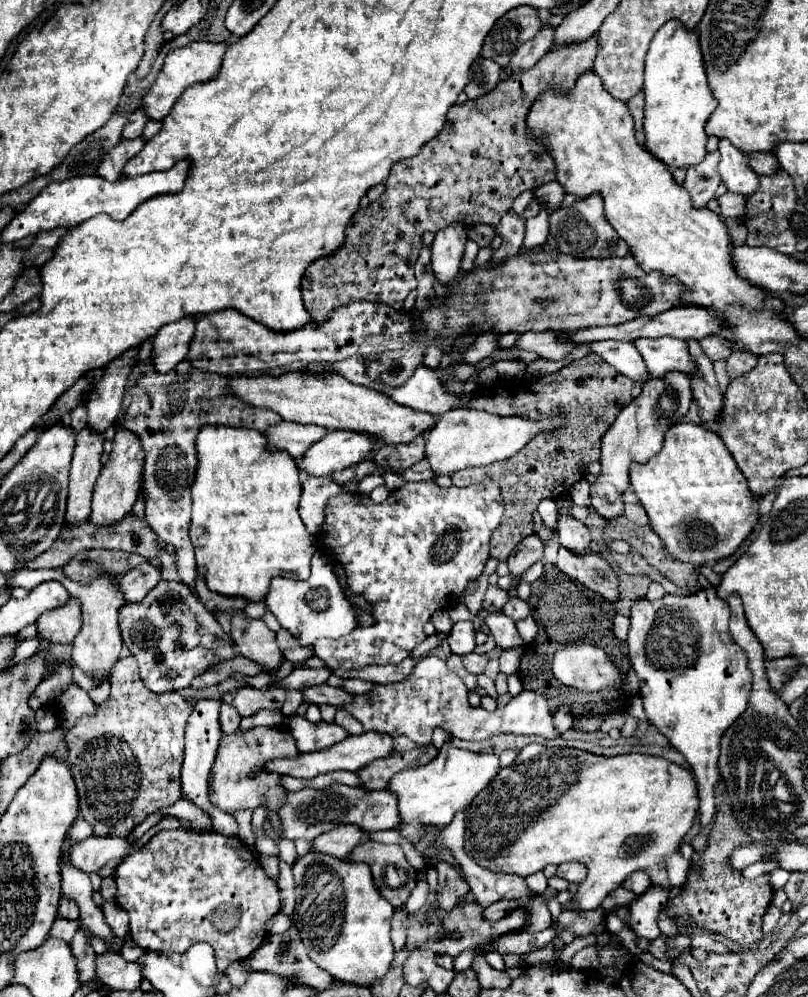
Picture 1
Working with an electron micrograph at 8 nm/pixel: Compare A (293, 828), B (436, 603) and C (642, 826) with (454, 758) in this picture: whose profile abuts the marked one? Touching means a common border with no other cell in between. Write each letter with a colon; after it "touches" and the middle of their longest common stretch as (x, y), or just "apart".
A: touches (397, 805)
B: apart
C: touches (484, 788)

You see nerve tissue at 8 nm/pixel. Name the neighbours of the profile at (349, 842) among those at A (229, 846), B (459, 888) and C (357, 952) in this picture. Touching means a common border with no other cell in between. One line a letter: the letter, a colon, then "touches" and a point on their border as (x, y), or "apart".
A: apart
B: apart
C: touches (328, 854)

